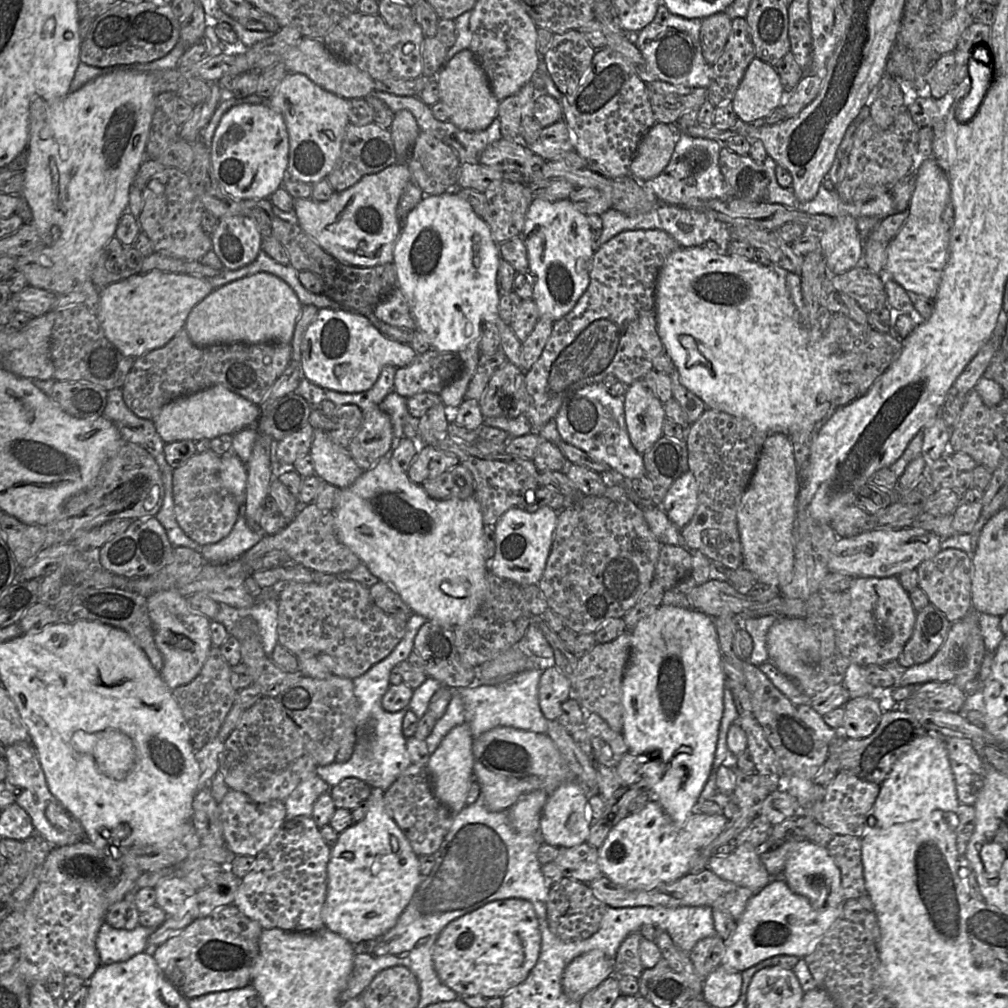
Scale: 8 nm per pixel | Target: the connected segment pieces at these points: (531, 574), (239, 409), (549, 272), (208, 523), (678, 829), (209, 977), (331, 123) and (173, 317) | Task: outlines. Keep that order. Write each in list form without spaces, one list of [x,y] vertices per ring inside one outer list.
[[[549,506],[535,512],[521,508],[506,511],[494,526],[495,555],[489,563],[489,572],[520,587],[538,585],[550,555],[557,519],[558,512]]]
[[[214,385],[169,402],[153,423],[158,435],[167,444],[181,440],[212,440],[224,434],[234,435],[245,428],[254,427],[259,416],[258,406],[223,385]]]
[[[534,197],[521,236],[527,249],[529,271],[534,276],[533,299],[539,316],[555,322],[573,309],[590,282],[589,270],[597,242],[587,215],[569,199],[549,201]]]
[[[209,450],[194,454],[172,474],[176,521],[183,533],[201,547],[227,537],[240,515],[239,504],[220,480],[220,464],[221,457]]]
[[[649,800],[639,812],[629,814],[618,822],[598,848],[598,861],[602,873],[614,883],[629,890],[643,890],[671,883],[688,873],[699,850],[721,833],[726,817],[692,813],[686,821],[674,821],[658,801]]]
[[[234,904],[198,919],[152,952],[164,977],[185,998],[243,988],[251,984],[263,928]]]
[[[288,72],[268,103],[281,112],[288,129],[287,177],[307,184],[326,179],[340,156],[345,131],[350,123],[351,101],[322,88],[303,73]]]
[[[162,270],[139,272],[100,290],[101,306],[97,318],[108,341],[125,357],[136,359],[165,346],[180,330],[184,329],[192,308],[213,289],[209,281],[203,277]]]

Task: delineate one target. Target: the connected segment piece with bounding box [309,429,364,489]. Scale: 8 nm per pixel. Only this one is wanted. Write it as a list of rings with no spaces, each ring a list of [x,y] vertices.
[[[321,429],[313,430],[309,455],[315,475],[339,489],[352,485],[364,472],[348,450],[335,444]]]

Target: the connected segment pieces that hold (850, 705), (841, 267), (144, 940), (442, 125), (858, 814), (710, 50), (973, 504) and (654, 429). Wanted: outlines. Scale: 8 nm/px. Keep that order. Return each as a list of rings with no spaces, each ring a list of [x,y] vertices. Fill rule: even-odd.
[[[877,692],[873,696],[849,699],[844,709],[841,733],[843,737],[863,739],[870,736],[878,727],[882,714]]]
[[[849,215],[835,217],[832,225],[822,233],[819,249],[833,274],[845,273],[861,265],[864,240],[857,229],[857,219]]]
[[[104,922],[96,940],[101,965],[127,961],[147,950],[149,936],[155,930],[140,924],[133,930],[121,930]]]
[[[373,91],[372,94],[384,101],[395,113],[404,109],[409,110],[415,116],[420,130],[435,136],[445,144],[451,146],[458,154],[461,163],[477,163],[481,153],[487,146],[502,138],[499,117],[496,117],[490,126],[484,130],[467,131],[458,128],[450,121],[437,120],[431,112],[431,107],[424,103],[418,96],[398,96],[383,91]]]
[[[840,770],[828,785],[821,803],[812,808],[812,818],[835,834],[862,837],[879,792],[878,784],[863,780],[849,771]]]
[[[725,12],[708,16],[702,20],[700,45],[705,61],[713,65],[721,56],[729,38],[732,20]]]
[[[975,487],[961,494],[960,504],[953,514],[952,521],[952,527],[956,534],[972,533],[981,515],[983,497],[984,492]]]
[[[642,379],[628,386],[624,397],[625,420],[634,448],[645,454],[663,435],[663,403]]]

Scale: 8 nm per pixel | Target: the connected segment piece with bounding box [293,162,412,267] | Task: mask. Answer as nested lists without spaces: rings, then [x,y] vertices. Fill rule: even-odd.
[[[397,162],[377,173],[363,176],[344,191],[335,191],[327,201],[296,198],[293,206],[298,225],[323,250],[346,264],[374,267],[393,263],[394,244],[401,232],[397,208],[406,185],[411,181],[408,165]]]

